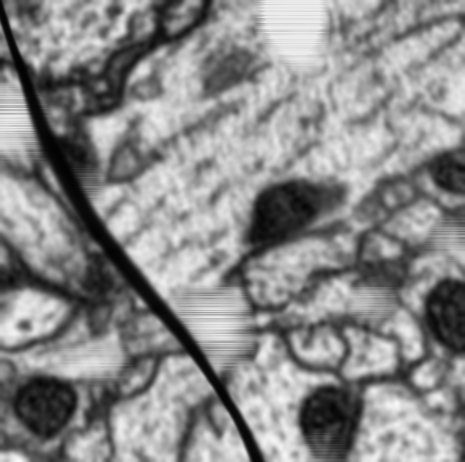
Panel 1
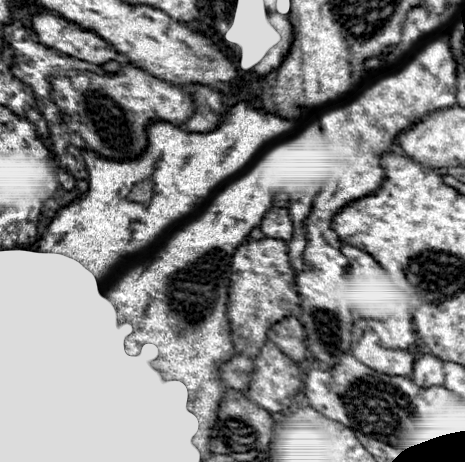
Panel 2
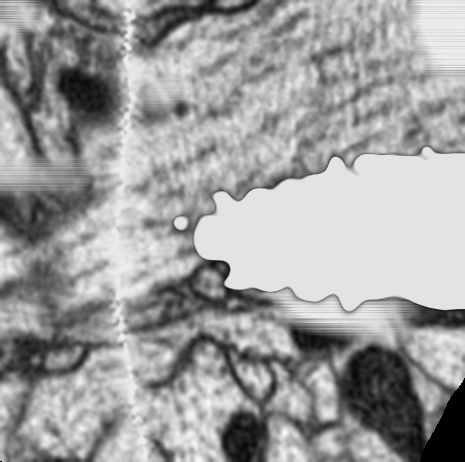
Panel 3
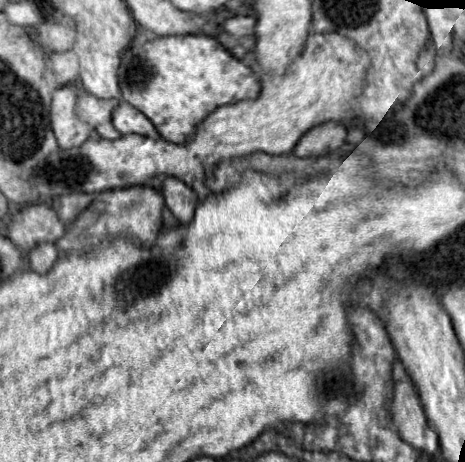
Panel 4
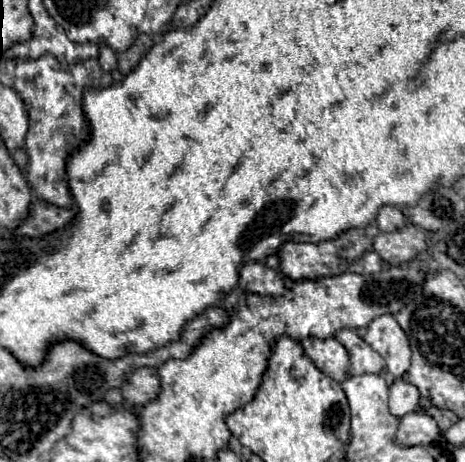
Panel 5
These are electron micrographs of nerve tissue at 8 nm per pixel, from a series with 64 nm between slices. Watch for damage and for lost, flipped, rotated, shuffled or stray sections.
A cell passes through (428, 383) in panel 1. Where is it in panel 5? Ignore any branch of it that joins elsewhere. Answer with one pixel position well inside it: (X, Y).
(404, 398)

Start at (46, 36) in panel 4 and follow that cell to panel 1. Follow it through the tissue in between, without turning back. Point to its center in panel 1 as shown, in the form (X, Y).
(442, 399)

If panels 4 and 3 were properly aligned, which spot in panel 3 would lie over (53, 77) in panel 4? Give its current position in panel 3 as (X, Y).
(336, 435)

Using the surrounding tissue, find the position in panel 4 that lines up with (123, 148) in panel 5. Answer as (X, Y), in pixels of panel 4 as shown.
(297, 367)

